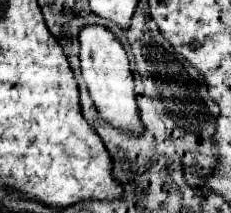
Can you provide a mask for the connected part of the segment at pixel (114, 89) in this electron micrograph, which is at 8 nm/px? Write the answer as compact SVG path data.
M85 26L79 34L79 42L81 42L81 76L89 88L97 112L113 128L127 132L131 136L143 136L145 126L139 118L129 58L119 40L103 26Z

